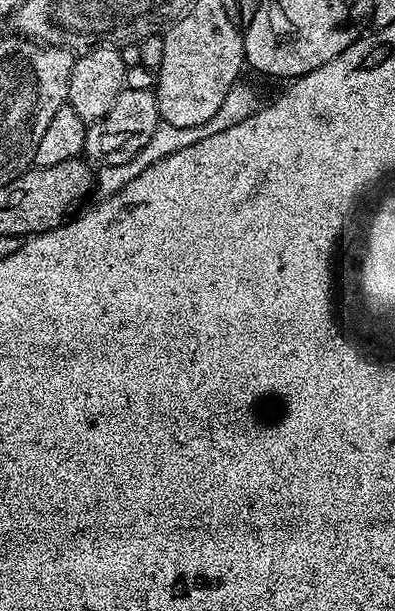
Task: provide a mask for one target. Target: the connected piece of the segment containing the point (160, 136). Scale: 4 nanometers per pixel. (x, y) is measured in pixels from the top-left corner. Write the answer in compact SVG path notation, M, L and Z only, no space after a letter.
M238 82L231 86L231 90L227 90L227 98L223 102L223 106L219 106L219 110L215 110L215 114L207 122L203 122L203 126L184 128L183 126L171 126L164 122L158 124L155 134L151 134L151 142L147 142L147 146L143 150L139 150L139 154L135 154L135 158L131 158L131 162L123 162L119 166L110 168L101 166L96 169L96 195L104 198L123 190L123 186L127 186L127 182L139 178L139 174L143 174L143 170L147 170L147 166L167 158L167 154L177 154L187 146L195 146L195 142L199 142L211 134L219 134L231 126L239 126L239 122L243 122L243 118L251 118L251 114L255 114L262 104L263 100L257 97L257 92L251 85Z

